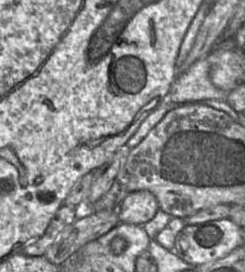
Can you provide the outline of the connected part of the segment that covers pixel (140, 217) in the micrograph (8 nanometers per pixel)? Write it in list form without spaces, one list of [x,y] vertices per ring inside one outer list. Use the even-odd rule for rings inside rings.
[[[148,190],[129,193],[118,207],[118,217],[121,223],[144,225],[150,221],[157,211],[157,198]]]

